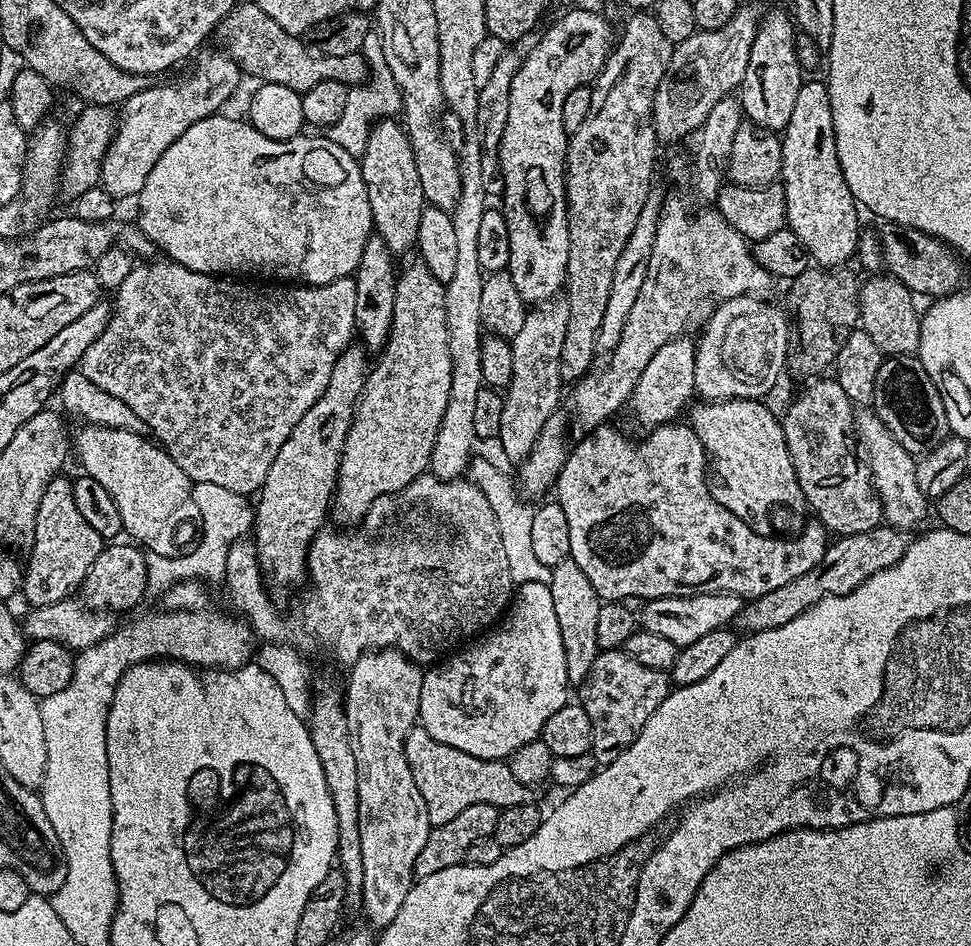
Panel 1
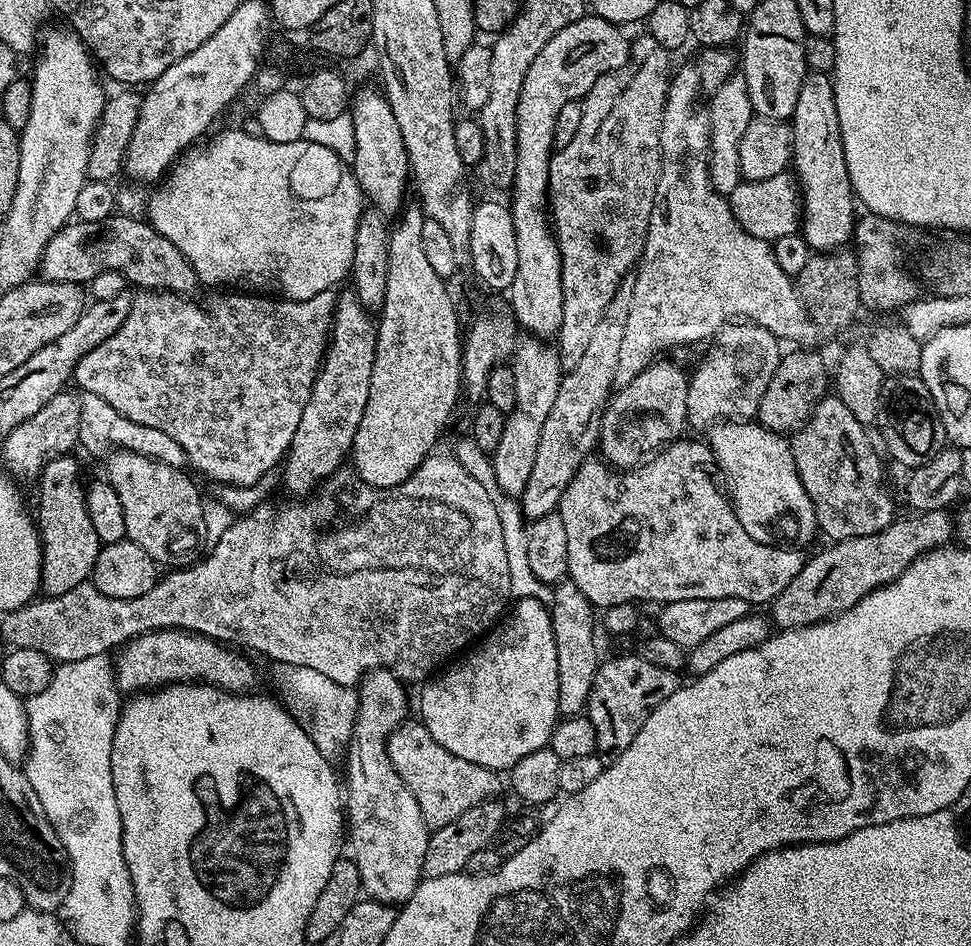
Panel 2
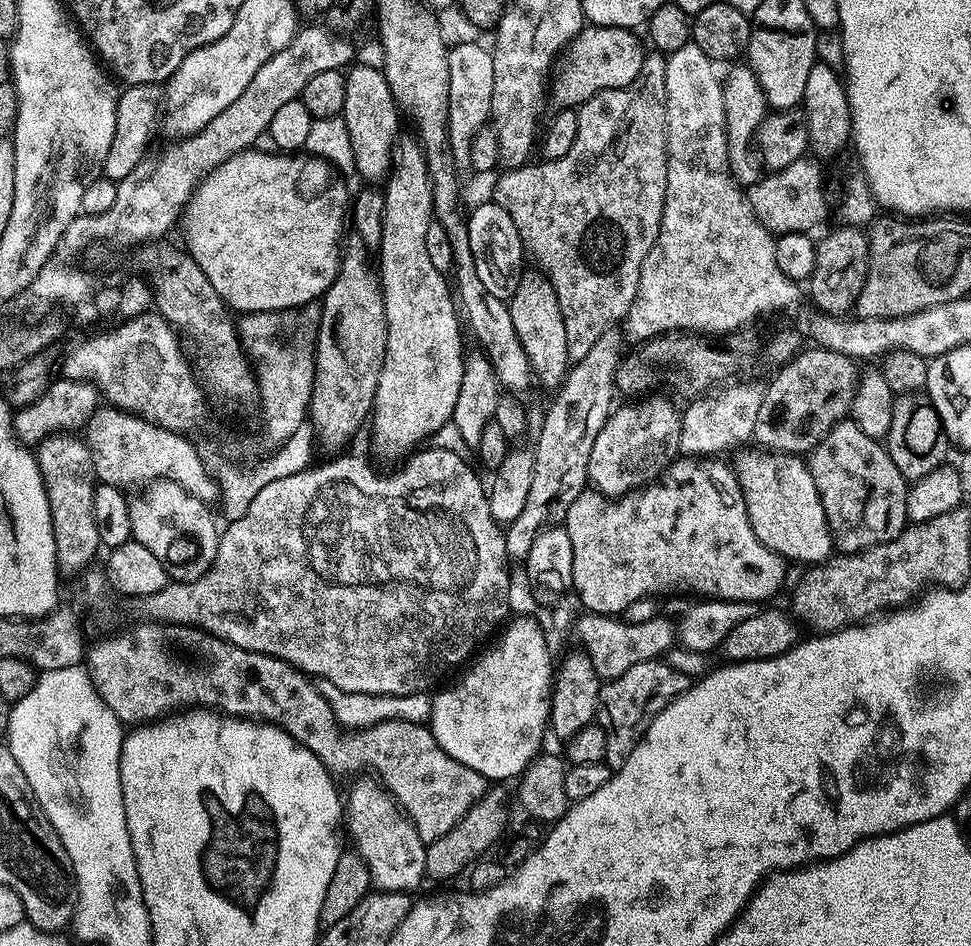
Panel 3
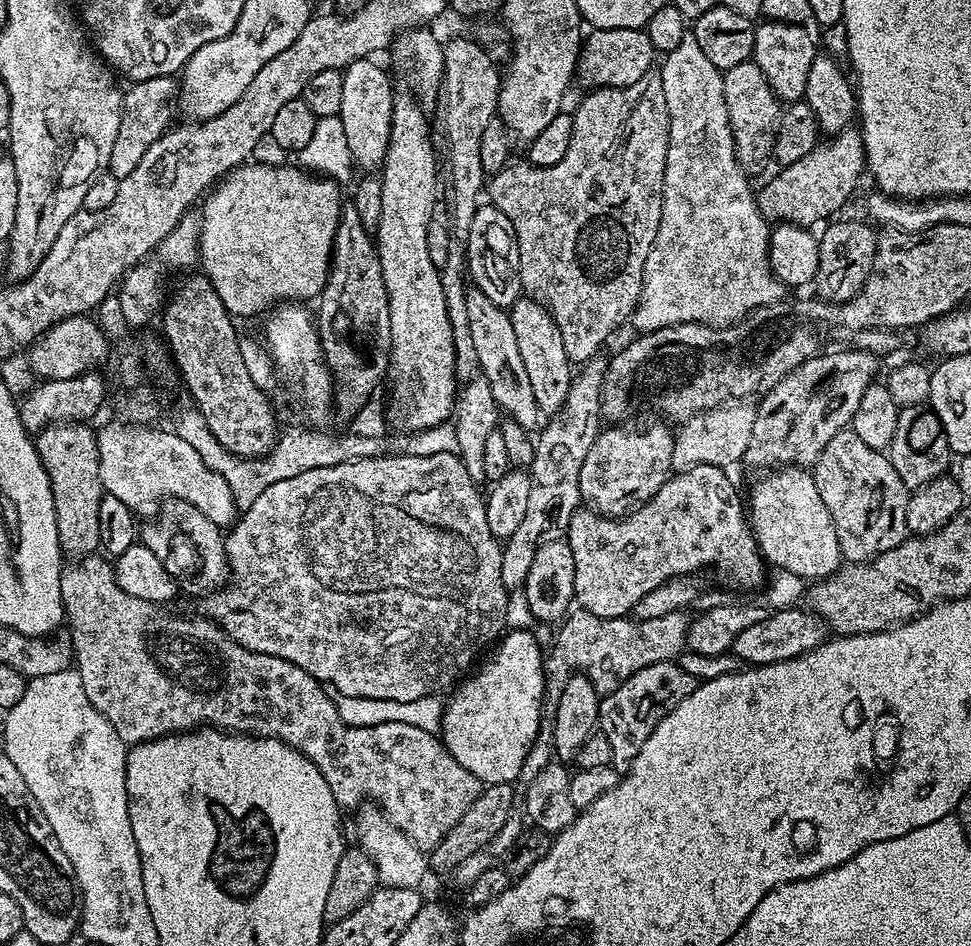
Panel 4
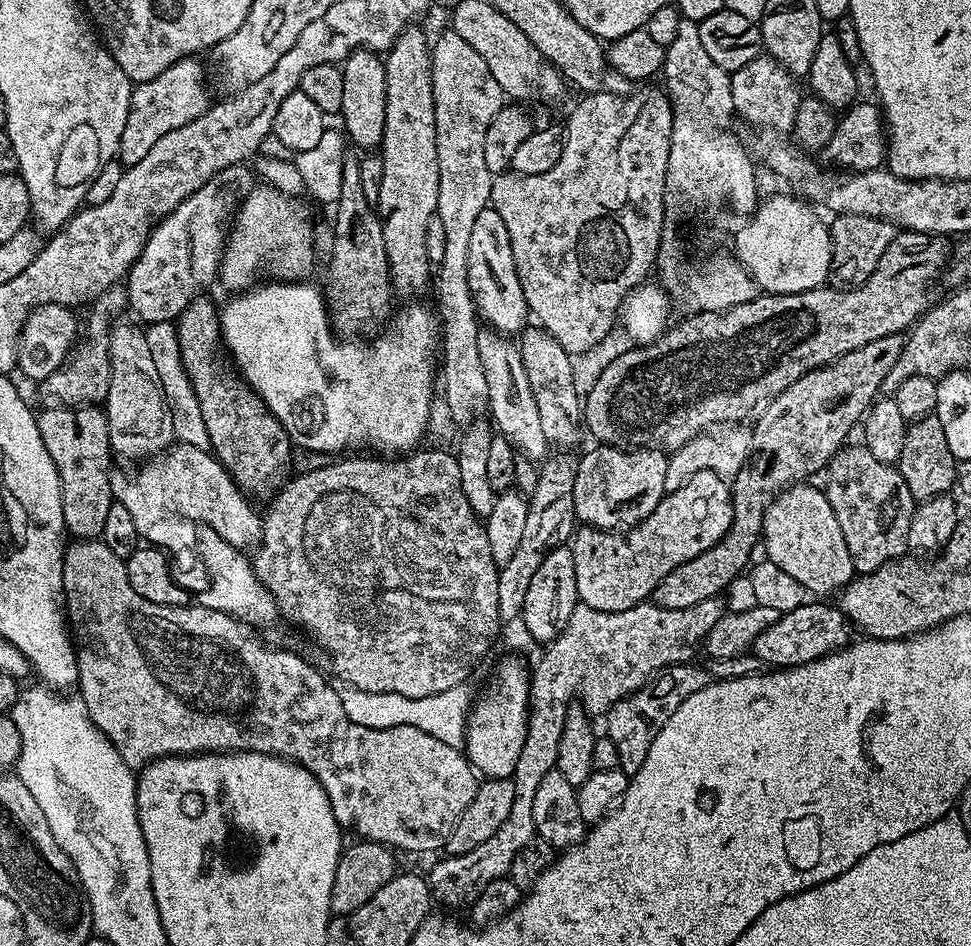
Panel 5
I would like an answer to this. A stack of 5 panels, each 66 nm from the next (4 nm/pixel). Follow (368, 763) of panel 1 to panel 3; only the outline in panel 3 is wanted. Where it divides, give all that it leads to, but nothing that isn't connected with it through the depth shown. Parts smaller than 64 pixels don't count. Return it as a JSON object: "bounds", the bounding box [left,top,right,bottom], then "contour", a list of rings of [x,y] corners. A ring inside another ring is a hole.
{"bounds":[346,779,425,894],"contour":[[[379,779],[360,780],[346,792],[346,832],[352,835],[355,851],[366,862],[372,883],[379,891],[412,894],[420,883],[425,883],[424,840],[408,813]]]}

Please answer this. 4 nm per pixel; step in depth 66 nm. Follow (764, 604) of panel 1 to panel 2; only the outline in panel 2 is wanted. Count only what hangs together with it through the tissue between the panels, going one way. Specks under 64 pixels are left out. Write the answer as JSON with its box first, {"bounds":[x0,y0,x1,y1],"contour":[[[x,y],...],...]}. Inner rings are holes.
{"bounds":[770,510,953,629],"contour":[[[945,510],[908,514],[905,520],[893,519],[886,530],[862,538],[829,543],[817,556],[809,555],[804,569],[771,601],[770,620],[777,629],[805,628],[850,610],[866,594],[898,579],[922,554],[943,548],[953,539],[953,517]]]}

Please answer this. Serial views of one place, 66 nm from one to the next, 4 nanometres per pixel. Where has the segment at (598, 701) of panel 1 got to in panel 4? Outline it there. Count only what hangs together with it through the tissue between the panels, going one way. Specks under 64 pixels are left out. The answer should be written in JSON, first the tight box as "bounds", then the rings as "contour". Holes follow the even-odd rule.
{"bounds":[598,660,697,774],"contour":[[[663,660],[638,670],[638,674],[626,678],[618,690],[601,695],[598,728],[610,741],[610,758],[614,771],[623,774],[630,770],[634,758],[638,758],[638,750],[642,750],[646,738],[654,734],[654,726],[658,726],[660,719],[674,710],[682,698],[694,694],[697,683],[697,679],[686,674],[677,662]]]}

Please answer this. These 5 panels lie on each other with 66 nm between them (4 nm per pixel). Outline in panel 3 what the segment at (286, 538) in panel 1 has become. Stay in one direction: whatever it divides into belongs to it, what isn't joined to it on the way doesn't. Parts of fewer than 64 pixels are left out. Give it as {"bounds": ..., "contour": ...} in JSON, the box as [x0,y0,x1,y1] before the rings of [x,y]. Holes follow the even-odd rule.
{"bounds":[310,234,386,454],"contour":[[[355,234],[347,237],[346,243],[342,248],[342,255],[340,257],[340,269],[334,278],[334,282],[329,288],[324,291],[322,303],[320,304],[320,329],[316,332],[316,369],[314,370],[314,382],[312,383],[312,402],[310,405],[310,423],[315,432],[315,439],[318,441],[319,447],[325,448],[326,451],[332,452],[328,454],[340,454],[345,451],[344,448],[356,436],[356,431],[360,427],[369,423],[372,414],[372,403],[374,402],[374,394],[378,386],[378,374],[382,370],[382,362],[386,358],[386,310],[384,309],[384,290],[380,287],[379,279],[368,266],[369,253],[364,247],[362,241],[356,237]]]}

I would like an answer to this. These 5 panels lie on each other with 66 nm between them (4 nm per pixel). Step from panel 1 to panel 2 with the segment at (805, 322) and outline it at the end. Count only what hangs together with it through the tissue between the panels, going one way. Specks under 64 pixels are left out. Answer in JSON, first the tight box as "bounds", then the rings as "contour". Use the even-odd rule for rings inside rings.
{"bounds":[794,250,862,330],"contour":[[[837,250],[809,255],[806,266],[802,266],[802,270],[794,277],[794,283],[809,316],[821,330],[844,328],[862,312],[855,251]]]}

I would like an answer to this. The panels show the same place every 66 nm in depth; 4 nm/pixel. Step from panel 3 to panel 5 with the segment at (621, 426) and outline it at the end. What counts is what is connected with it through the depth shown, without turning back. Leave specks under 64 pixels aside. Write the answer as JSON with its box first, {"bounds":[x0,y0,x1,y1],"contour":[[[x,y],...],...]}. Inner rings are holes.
{"bounds":[574,444,668,532],"contour":[[[611,444],[592,446],[576,462],[574,510],[577,521],[606,532],[627,530],[641,524],[665,496],[668,456],[659,448],[625,450]]]}

